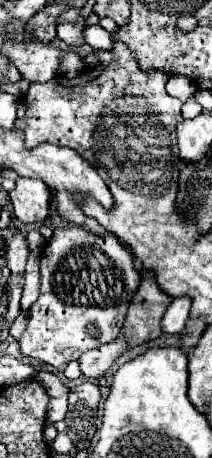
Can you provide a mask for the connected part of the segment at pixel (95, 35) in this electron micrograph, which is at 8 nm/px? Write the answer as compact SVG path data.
M85 26L85 40L93 50L113 50L113 36L101 26Z

